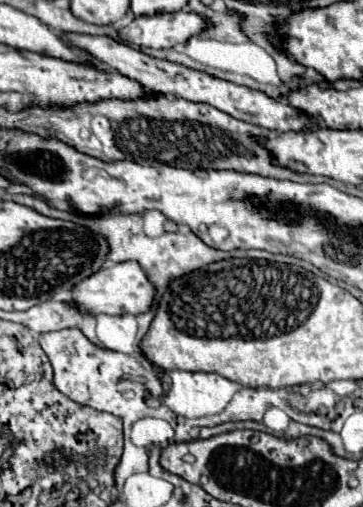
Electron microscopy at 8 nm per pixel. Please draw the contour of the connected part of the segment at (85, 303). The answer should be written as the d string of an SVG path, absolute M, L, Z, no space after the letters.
M133 261L105 267L101 271L97 271L97 275L91 275L89 279L85 279L85 283L79 283L73 289L73 303L77 307L81 307L81 311L87 311L91 315L99 315L99 313L141 315L151 309L153 299L155 299L155 285L149 281L149 277L141 269L141 265L133 263Z

